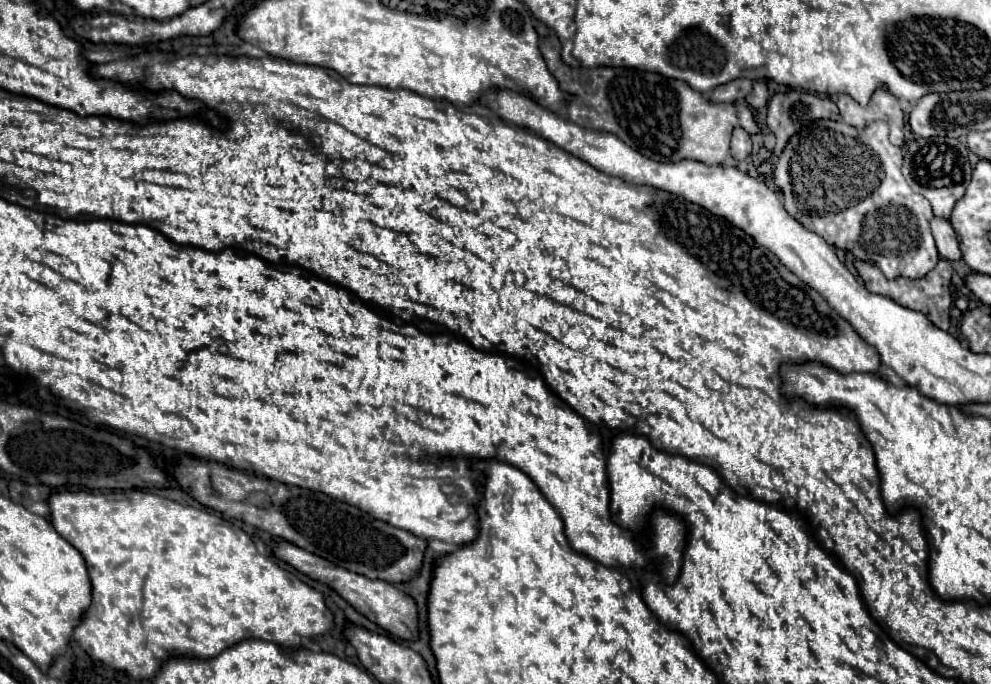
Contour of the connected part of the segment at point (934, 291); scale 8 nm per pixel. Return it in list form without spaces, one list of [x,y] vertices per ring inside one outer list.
[[[854,260],[854,268],[858,270],[860,278],[864,280],[864,286],[868,292],[872,294],[880,294],[880,296],[888,296],[894,302],[898,302],[900,306],[906,306],[910,310],[922,312],[934,326],[938,326],[940,330],[948,330],[950,328],[950,306],[954,302],[952,294],[950,294],[950,278],[952,278],[952,264],[948,260],[942,260],[934,266],[934,270],[930,270],[922,280],[910,280],[910,278],[894,278],[888,280],[882,270],[870,262],[864,260]]]

